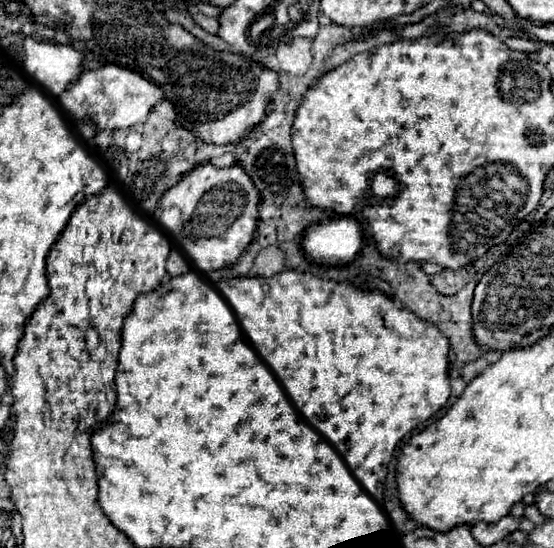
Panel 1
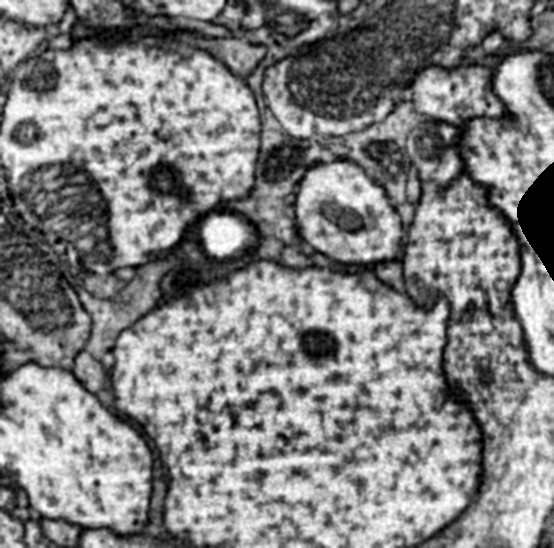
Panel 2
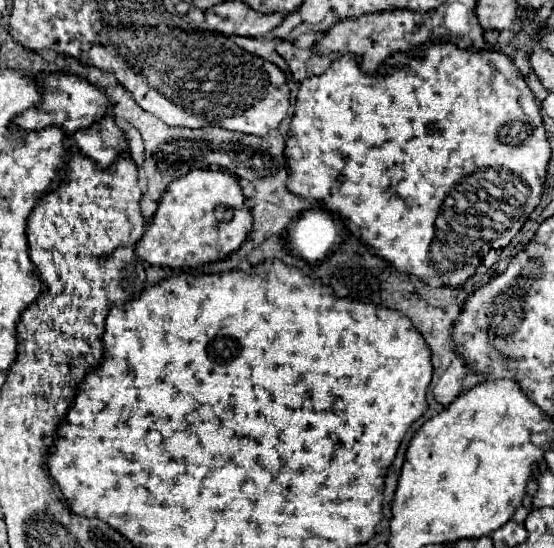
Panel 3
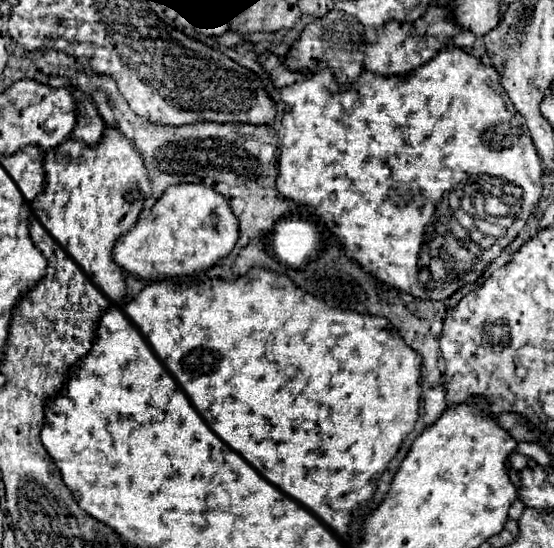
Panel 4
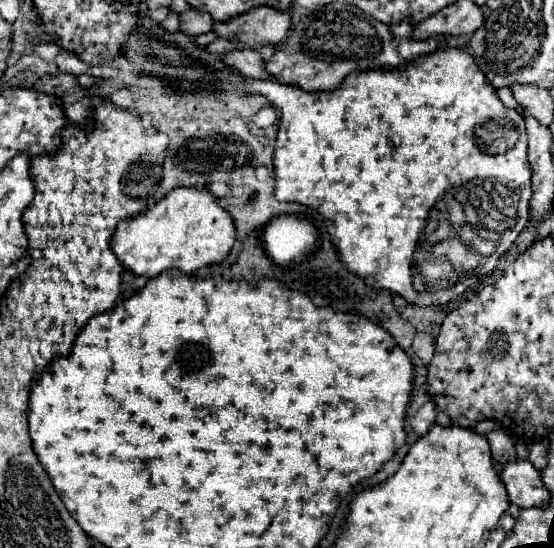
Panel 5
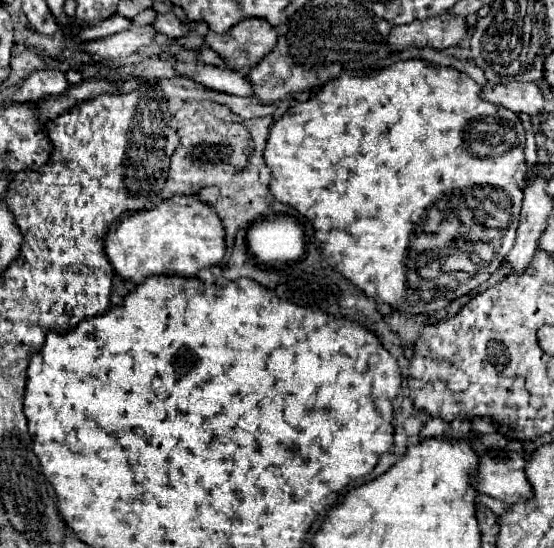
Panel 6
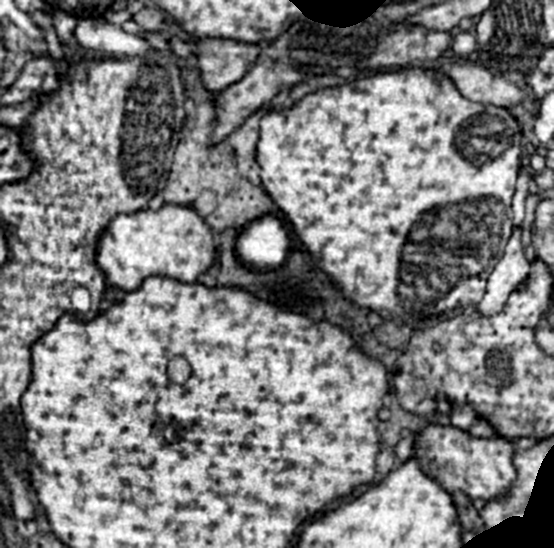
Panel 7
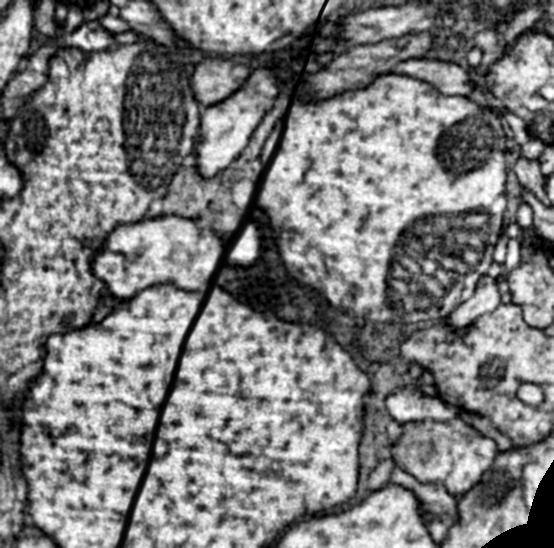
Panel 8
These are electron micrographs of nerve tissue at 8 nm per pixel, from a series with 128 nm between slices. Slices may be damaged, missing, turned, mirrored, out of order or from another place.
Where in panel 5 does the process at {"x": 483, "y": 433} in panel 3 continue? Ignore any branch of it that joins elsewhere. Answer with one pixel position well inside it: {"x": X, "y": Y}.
{"x": 436, "y": 512}

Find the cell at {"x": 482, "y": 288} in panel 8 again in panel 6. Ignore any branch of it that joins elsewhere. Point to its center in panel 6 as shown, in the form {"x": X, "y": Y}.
{"x": 537, "y": 205}

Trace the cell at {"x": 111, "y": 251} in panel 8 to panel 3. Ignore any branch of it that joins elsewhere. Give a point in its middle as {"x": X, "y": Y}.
{"x": 184, "y": 233}

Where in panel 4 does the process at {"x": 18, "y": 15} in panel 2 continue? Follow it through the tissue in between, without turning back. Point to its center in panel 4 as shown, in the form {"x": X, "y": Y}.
{"x": 476, "y": 13}

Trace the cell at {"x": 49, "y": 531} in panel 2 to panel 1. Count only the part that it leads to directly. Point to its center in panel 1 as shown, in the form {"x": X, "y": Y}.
{"x": 486, "y": 535}

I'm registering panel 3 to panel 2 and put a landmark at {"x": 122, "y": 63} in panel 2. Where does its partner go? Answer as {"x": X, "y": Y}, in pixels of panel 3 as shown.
{"x": 431, "y": 63}

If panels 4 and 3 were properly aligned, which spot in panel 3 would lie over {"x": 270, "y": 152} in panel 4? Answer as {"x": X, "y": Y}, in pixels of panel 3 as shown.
{"x": 274, "y": 148}

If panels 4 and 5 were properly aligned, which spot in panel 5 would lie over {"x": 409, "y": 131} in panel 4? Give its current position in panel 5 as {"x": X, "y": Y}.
{"x": 412, "y": 128}

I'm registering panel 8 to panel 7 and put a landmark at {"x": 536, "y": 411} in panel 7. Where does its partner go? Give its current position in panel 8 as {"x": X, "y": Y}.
{"x": 532, "y": 410}

